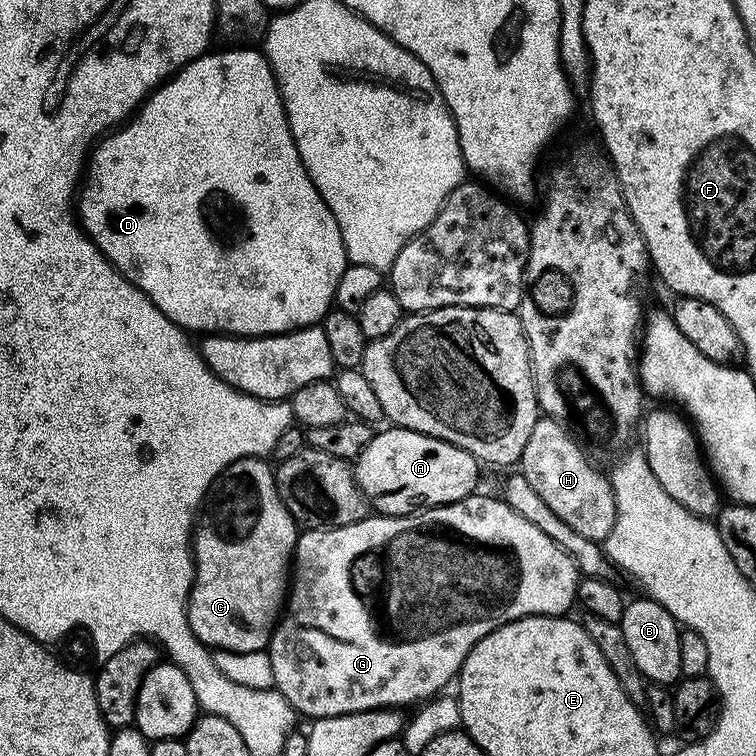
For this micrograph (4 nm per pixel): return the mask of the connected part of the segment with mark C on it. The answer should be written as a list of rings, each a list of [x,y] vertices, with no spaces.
[[[245,458],[229,464],[220,477],[214,481],[208,490],[206,497],[208,512],[212,516],[201,515],[195,521],[192,534],[192,558],[194,561],[194,575],[192,577],[192,592],[188,596],[188,621],[190,630],[200,640],[200,643],[212,650],[222,652],[262,652],[272,642],[272,634],[276,630],[277,623],[282,615],[282,609],[286,604],[286,597],[290,587],[290,565],[294,560],[296,550],[296,537],[298,525],[296,519],[286,510],[286,506],[280,501],[278,486],[276,485],[276,473],[273,465],[264,458]]]

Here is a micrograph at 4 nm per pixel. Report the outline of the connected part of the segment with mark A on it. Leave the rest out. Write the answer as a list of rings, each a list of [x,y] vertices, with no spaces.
[[[388,426],[385,432],[377,431],[372,441],[354,461],[356,484],[369,505],[381,516],[406,516],[425,506],[453,504],[473,495],[480,480],[481,465],[466,450],[445,440],[427,436],[414,430]]]

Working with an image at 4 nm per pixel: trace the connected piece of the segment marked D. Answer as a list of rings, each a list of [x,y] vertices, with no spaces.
[[[232,46],[227,49],[229,52],[209,51],[197,56],[165,80],[136,109],[130,122],[109,131],[93,147],[86,161],[86,179],[78,192],[78,223],[98,246],[100,253],[131,284],[139,284],[150,302],[154,302],[154,306],[158,306],[158,310],[162,310],[170,322],[192,334],[280,336],[284,332],[294,332],[297,328],[319,325],[333,307],[338,278],[342,278],[350,263],[342,242],[342,230],[338,230],[338,222],[330,206],[326,206],[300,161],[298,146],[290,134],[284,99],[280,97],[280,88],[272,73],[269,57],[264,57],[254,49],[252,46]]]

